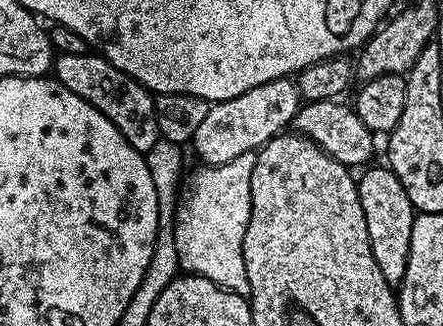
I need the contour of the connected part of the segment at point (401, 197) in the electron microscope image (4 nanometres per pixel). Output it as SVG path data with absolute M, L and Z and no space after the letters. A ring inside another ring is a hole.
M385 165L373 166L365 171L367 174L363 178L357 179L360 208L364 208L368 240L372 244L372 256L376 256L376 265L380 267L380 272L384 272L384 280L388 280L390 286L397 288L401 286L404 272L408 268L408 252L416 211L398 177Z

